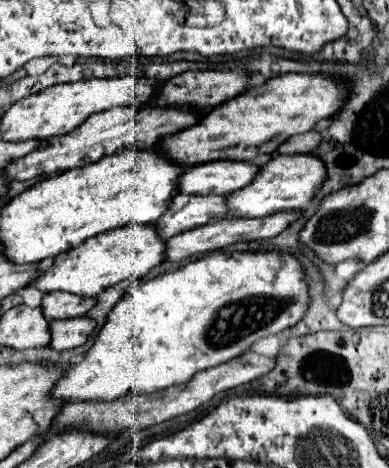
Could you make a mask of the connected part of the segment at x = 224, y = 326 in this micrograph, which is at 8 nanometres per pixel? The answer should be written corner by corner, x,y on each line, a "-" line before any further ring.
287,252
207,254
173,274
129,286
85,360
69,366
51,394
63,400
117,400
185,384
195,372
247,352
261,336
295,326
309,304
305,270

